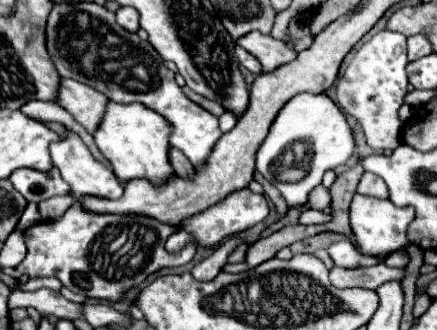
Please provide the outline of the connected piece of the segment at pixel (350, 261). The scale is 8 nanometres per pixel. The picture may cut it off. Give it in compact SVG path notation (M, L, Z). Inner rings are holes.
M338 241L334 245L328 247L330 257L334 259L334 263L338 267L368 267L368 265L376 265L380 263L380 259L372 259L370 255L360 255L360 251L356 251L356 247L350 241Z

